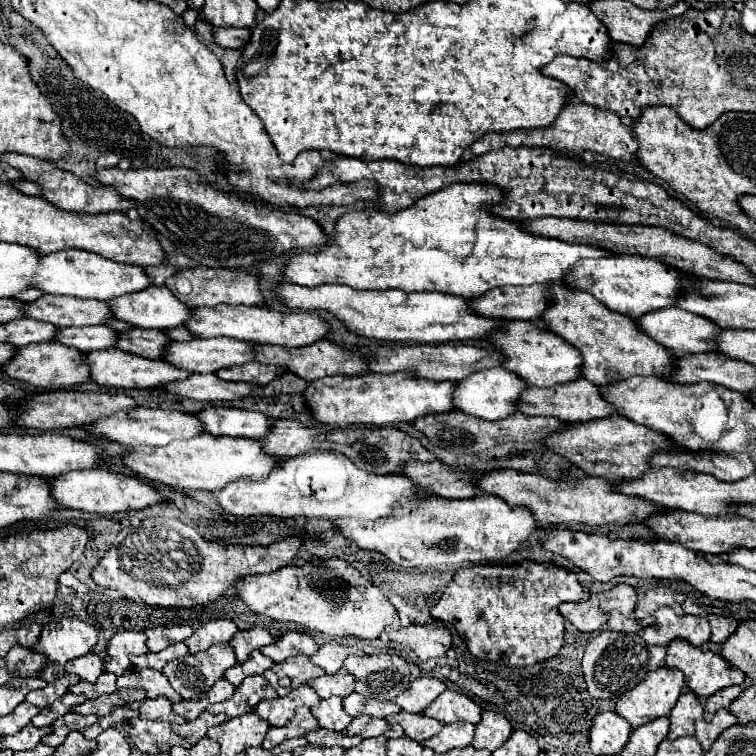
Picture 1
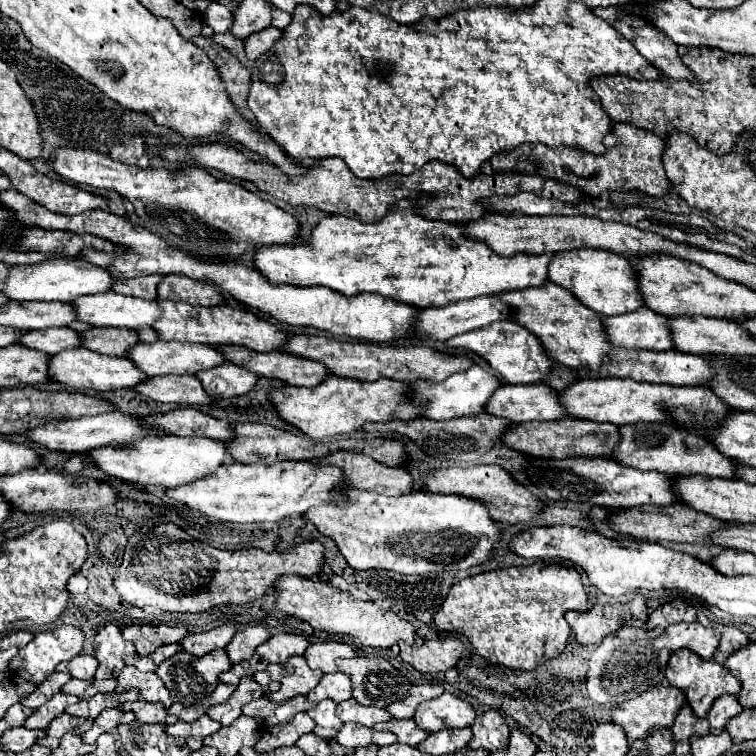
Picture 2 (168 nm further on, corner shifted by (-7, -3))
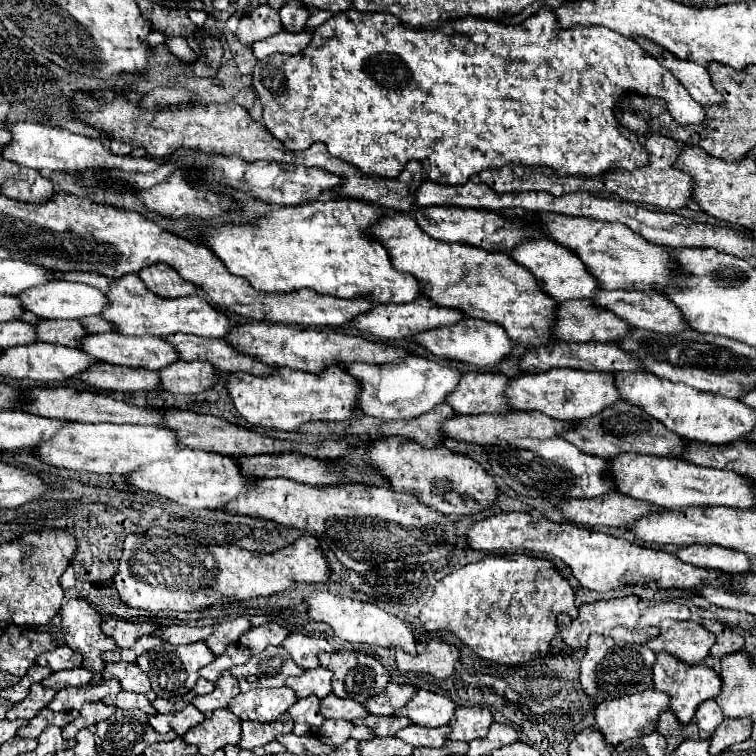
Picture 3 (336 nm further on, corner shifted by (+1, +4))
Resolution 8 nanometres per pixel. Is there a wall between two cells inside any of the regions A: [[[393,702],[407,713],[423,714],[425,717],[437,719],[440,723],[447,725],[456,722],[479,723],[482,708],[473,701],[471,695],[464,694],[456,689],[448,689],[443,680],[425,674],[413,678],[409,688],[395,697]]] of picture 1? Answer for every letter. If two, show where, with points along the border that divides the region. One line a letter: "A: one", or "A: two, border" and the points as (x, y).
A: two, border (447, 688), (433, 700), (422, 713)

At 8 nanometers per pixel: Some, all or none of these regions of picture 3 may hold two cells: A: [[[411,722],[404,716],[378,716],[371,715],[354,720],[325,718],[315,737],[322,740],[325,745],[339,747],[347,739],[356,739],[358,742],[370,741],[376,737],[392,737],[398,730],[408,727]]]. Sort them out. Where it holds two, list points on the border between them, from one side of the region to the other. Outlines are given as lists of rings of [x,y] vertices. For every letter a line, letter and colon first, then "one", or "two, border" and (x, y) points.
A: two, border (350, 722), (367, 726), (375, 735)

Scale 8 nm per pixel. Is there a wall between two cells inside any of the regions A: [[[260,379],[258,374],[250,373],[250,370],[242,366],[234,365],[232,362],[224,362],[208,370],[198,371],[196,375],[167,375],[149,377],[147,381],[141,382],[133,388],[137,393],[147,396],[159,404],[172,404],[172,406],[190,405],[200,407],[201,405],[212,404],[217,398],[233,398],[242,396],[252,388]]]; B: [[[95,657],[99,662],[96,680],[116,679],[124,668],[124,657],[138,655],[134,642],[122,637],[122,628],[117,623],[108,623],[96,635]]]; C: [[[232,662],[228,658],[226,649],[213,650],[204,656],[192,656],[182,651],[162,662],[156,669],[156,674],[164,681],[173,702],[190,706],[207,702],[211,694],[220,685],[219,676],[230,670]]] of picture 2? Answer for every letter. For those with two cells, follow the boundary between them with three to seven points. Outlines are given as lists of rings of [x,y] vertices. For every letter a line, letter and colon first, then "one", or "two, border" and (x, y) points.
A: two, border (196, 375), (203, 388), (216, 399)
B: one
C: one

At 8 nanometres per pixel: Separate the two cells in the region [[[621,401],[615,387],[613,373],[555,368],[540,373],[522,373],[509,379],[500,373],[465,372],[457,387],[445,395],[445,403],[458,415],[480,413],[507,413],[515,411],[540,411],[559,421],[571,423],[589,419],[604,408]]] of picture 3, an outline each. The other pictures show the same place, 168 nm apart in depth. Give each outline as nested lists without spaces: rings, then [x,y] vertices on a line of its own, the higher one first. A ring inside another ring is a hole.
[[[555,368],[540,373],[522,373],[508,382],[505,397],[509,410],[540,411],[559,421],[571,423],[589,419],[604,408],[621,401],[613,373]]]
[[[465,372],[457,387],[445,395],[445,403],[458,415],[507,413],[505,390],[509,379],[500,373]]]

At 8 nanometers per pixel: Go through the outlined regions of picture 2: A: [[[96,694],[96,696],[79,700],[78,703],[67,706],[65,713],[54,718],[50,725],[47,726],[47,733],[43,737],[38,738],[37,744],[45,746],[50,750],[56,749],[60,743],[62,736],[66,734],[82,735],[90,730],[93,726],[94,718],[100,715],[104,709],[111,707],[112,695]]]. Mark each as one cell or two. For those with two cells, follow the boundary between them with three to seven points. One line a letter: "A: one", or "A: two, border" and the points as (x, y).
A: two, border (65, 713), (88, 717), (92, 721)

